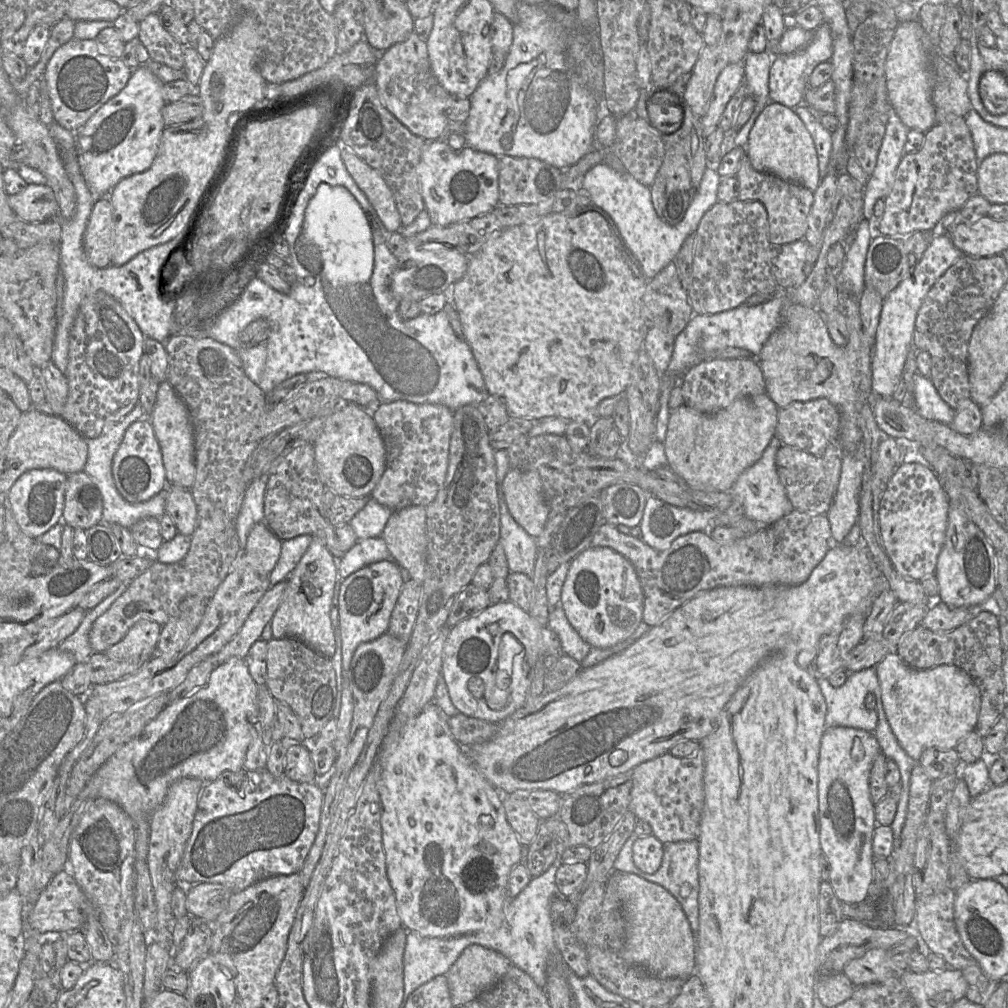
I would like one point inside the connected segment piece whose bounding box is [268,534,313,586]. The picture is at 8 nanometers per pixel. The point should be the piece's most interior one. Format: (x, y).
(292, 550)

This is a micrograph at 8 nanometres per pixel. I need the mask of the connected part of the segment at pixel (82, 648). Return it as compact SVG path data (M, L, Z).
M122 581L115 592L106 597L95 608L86 611L86 614L76 631L62 641L58 648L71 653L76 663L87 662L94 653L89 643L89 633L94 621L104 614L110 606L127 590L132 581Z

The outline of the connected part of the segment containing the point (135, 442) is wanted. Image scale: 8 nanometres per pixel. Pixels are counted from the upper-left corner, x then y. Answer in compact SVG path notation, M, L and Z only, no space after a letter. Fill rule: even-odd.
M149 417L138 419L127 428L113 458L112 474L117 490L130 503L145 502L167 487L162 450Z

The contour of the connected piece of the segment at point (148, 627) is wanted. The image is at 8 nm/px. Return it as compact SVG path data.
M153 620L138 621L122 640L104 653L113 661L125 662L132 657L148 661L157 653L162 626Z

